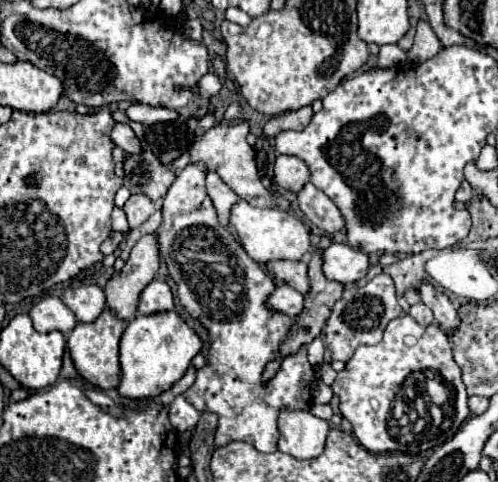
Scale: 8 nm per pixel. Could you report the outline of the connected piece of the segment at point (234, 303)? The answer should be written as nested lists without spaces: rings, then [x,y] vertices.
[[[190,163],[178,173],[164,197],[162,225],[156,231],[158,251],[170,277],[178,285],[180,305],[210,337],[208,361],[196,371],[194,385],[182,395],[198,411],[218,415],[216,447],[246,441],[262,453],[272,453],[278,449],[278,415],[282,407],[294,411],[310,409],[314,369],[310,367],[306,347],[300,347],[298,353],[286,355],[280,361],[278,373],[268,383],[262,381],[264,367],[280,351],[294,321],[290,315],[266,307],[266,299],[276,285],[272,277],[262,271],[262,265],[246,255],[234,235],[218,223],[214,205],[204,187],[204,177],[204,163]]]

